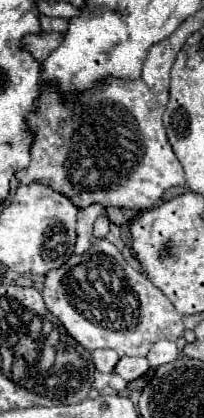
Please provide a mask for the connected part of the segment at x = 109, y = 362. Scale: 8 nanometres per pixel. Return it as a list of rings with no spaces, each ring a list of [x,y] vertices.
[[[93,350],[91,356],[93,356],[95,368],[99,372],[113,372],[113,368],[115,368],[115,364],[119,360],[119,354],[113,352],[113,350]]]

